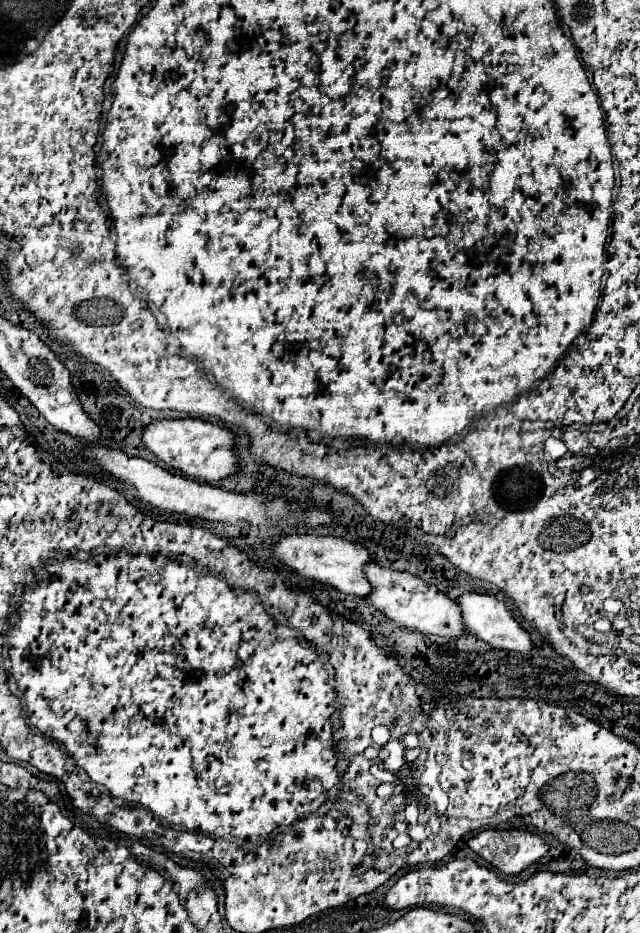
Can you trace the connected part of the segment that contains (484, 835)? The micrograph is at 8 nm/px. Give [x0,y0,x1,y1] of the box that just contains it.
[468,829,548,875]

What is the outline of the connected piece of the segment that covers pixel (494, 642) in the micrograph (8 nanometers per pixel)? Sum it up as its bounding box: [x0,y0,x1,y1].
[458,593,534,653]

